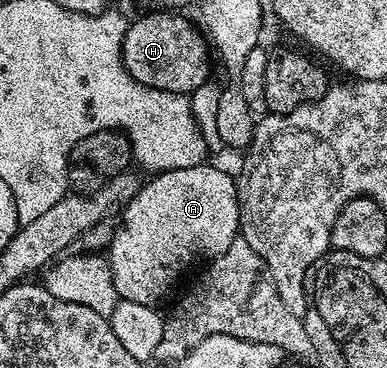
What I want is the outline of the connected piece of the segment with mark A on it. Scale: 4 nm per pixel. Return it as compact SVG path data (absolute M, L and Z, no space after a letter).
M212 164L161 170L148 179L149 182L144 182L123 207L124 215L120 218L120 226L118 222L115 227L106 257L112 268L114 288L121 299L134 300L134 304L156 306L171 292L172 285L183 276L184 269L199 254L221 254L237 237L241 199L238 197L237 183Z

